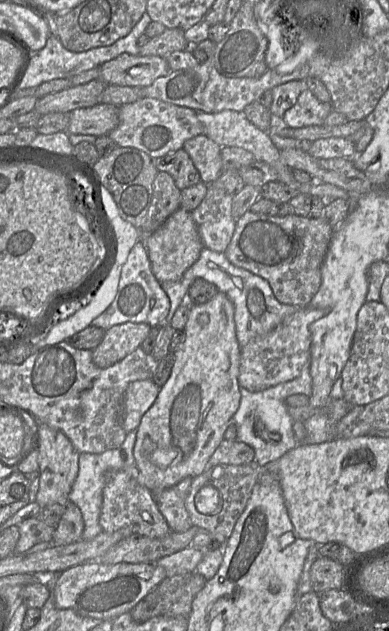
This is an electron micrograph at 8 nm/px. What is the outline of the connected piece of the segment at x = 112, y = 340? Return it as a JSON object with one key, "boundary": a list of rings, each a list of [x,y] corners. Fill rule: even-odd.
{"boundary":[[[126,322],[105,330],[102,342],[92,350],[93,362],[101,368],[110,367],[132,353],[149,335],[152,327],[146,323]]]}

